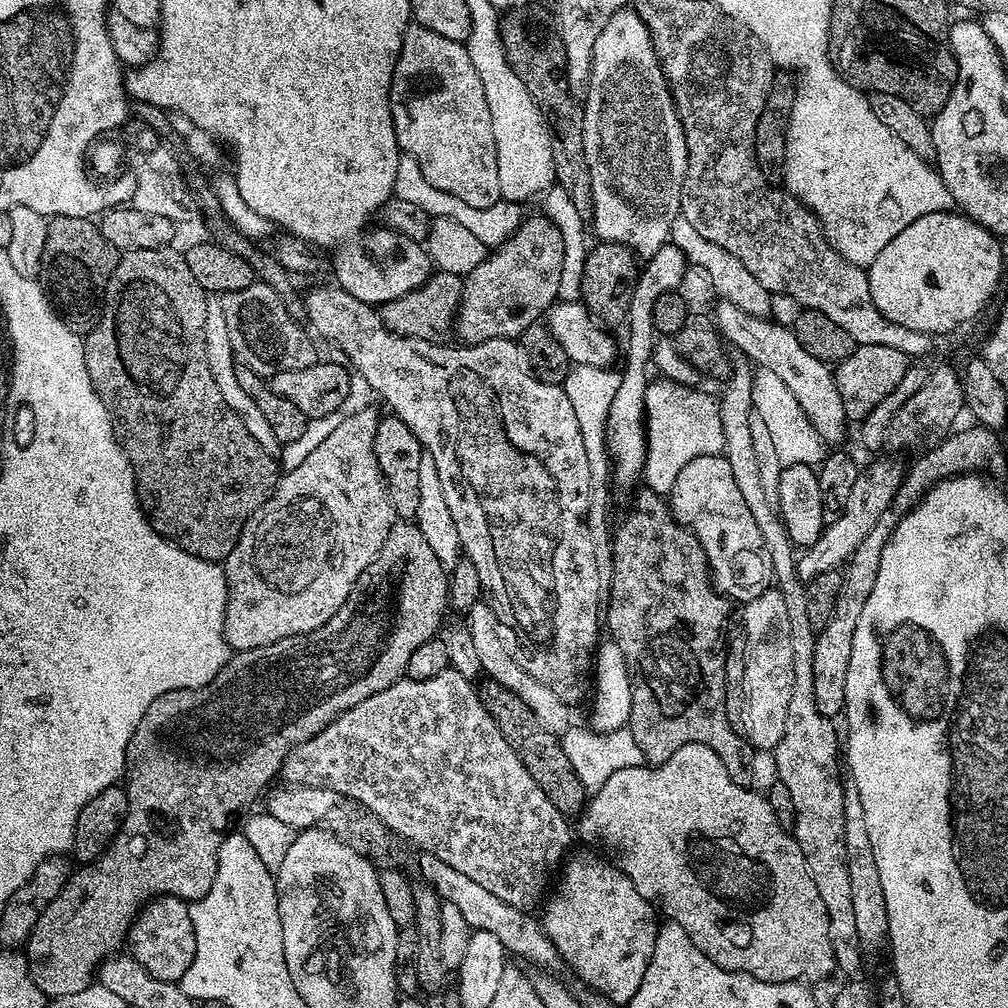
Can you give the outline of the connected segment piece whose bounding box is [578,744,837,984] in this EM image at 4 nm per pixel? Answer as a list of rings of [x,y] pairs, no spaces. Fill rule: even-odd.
[[[687,744],[686,746],[682,746],[682,750],[676,751],[676,753],[673,754],[671,758],[669,758],[669,760],[662,765],[641,766],[637,768],[624,768],[616,770],[614,774],[610,774],[610,776],[606,778],[604,785],[595,789],[595,791],[591,793],[590,799],[587,801],[587,804],[585,805],[583,812],[581,812],[579,815],[578,820],[580,820],[578,824],[580,836],[586,843],[588,843],[585,845],[597,849],[604,848],[600,849],[602,850],[603,855],[607,857],[607,859],[611,860],[616,867],[620,868],[627,874],[627,876],[630,878],[630,882],[634,882],[634,890],[638,890],[638,894],[642,894],[642,898],[649,900],[653,906],[658,905],[659,911],[663,913],[667,919],[678,922],[683,929],[688,929],[691,937],[695,937],[696,944],[708,952],[708,955],[712,956],[713,962],[718,966],[722,966],[731,972],[745,972],[754,978],[758,978],[762,982],[774,982],[775,984],[778,982],[813,982],[812,980],[824,980],[828,975],[831,974],[831,972],[835,973],[837,971],[836,959],[834,958],[834,946],[830,940],[830,922],[828,921],[826,906],[822,906],[822,898],[818,894],[818,886],[814,882],[814,878],[806,866],[806,858],[798,846],[795,835],[784,830],[779,824],[779,819],[775,816],[775,812],[771,808],[771,804],[768,801],[767,795],[760,793],[759,796],[759,794],[756,793],[756,790],[753,790],[752,788],[743,788],[741,784],[734,782],[734,778],[730,778],[730,774],[726,774],[726,766],[722,766],[722,758],[718,758],[718,754],[714,754],[714,750],[710,750],[710,746],[702,746],[701,744]]]

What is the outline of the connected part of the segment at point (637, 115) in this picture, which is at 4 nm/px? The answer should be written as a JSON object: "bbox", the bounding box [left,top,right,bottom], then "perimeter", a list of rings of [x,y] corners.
{"bbox":[583,6,688,258],"perimeter":[[[625,6],[616,12],[602,34],[598,34],[598,42],[592,47],[592,69],[586,85],[588,97],[583,97],[584,105],[584,149],[586,150],[586,166],[590,170],[590,186],[592,187],[592,214],[590,228],[597,232],[601,241],[618,243],[627,249],[631,249],[637,257],[649,258],[654,255],[664,244],[669,243],[672,224],[680,216],[680,195],[682,194],[682,182],[688,165],[688,147],[686,146],[686,134],[676,113],[676,105],[672,103],[672,89],[668,86],[668,79],[664,77],[664,69],[660,57],[656,55],[656,47],[652,44],[652,35],[648,27],[642,22],[642,18],[631,7]]]}

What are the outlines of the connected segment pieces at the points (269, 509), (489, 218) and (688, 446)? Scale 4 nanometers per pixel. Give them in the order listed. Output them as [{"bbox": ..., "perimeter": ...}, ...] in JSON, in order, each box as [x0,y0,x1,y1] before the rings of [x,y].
[{"bbox":[223,406,397,652],"perimeter":[[[369,406],[345,415],[338,428],[300,466],[285,471],[277,479],[272,497],[244,524],[234,550],[223,561],[228,587],[224,637],[229,649],[245,652],[318,630],[318,626],[334,618],[362,570],[382,550],[382,542],[386,542],[386,534],[390,534],[397,515],[390,506],[388,488],[374,454],[376,427],[381,419],[374,408]]]},{"bbox":[394,155,522,250],"perimeter":[[[401,155],[400,157],[398,174],[394,178],[394,196],[397,200],[419,206],[421,210],[428,213],[429,217],[448,216],[454,222],[466,226],[466,230],[470,230],[470,234],[474,234],[474,238],[478,238],[478,242],[482,242],[489,250],[495,248],[506,238],[510,238],[522,219],[521,205],[515,200],[502,198],[494,202],[494,206],[479,208],[462,202],[462,198],[454,198],[454,194],[446,194],[446,190],[438,190],[438,186],[430,186],[430,182],[426,182],[413,156]]]},{"bbox":[642,378,724,497],"perimeter":[[[656,378],[649,383],[644,407],[648,453],[642,477],[643,483],[648,483],[645,484],[647,491],[667,497],[686,462],[723,453],[724,434],[719,403],[700,391],[699,387],[676,384],[665,378]]]}]

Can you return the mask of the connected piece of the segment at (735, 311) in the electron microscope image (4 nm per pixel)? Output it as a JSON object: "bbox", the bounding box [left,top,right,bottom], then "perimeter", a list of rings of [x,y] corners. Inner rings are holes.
{"bbox":[714,299,848,443],"perimeter":[[[719,299],[716,304],[714,319],[725,341],[729,345],[734,344],[736,350],[741,355],[747,356],[757,367],[773,371],[782,382],[786,383],[825,443],[840,441],[848,426],[848,419],[833,369],[824,360],[815,358],[804,349],[791,327],[767,317],[746,314],[740,307],[734,306],[731,300]]]}

